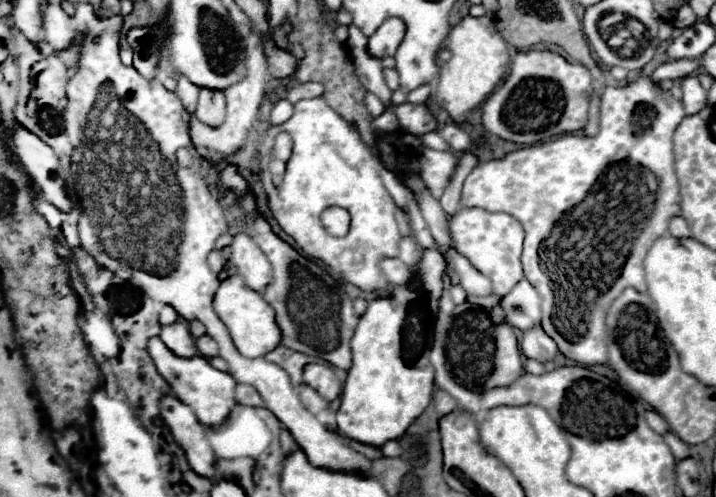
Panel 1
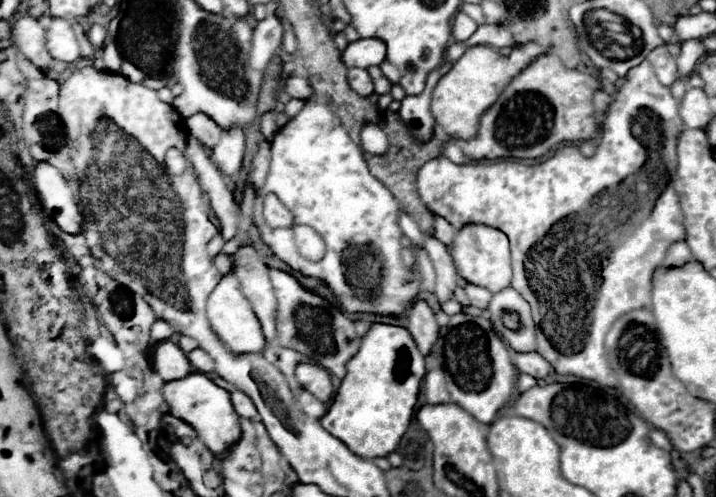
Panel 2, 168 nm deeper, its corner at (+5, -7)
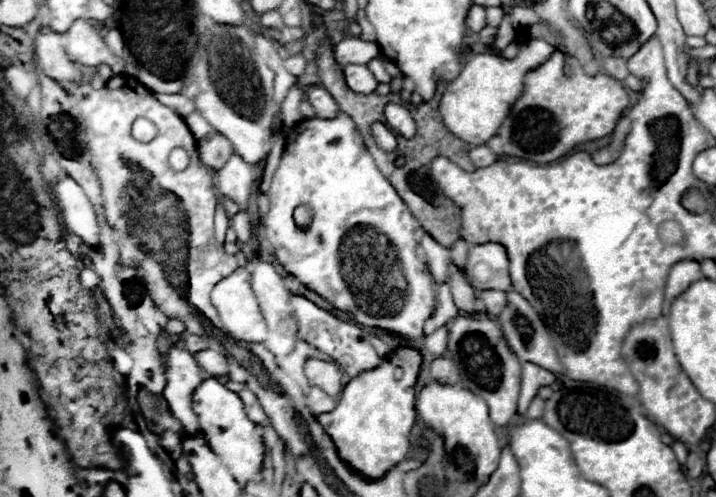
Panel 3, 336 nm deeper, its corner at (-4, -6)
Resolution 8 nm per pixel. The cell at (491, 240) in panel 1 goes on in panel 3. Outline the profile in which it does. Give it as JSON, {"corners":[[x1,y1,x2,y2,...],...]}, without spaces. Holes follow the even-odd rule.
{"corners":[[494,242,470,248,466,278,476,290,504,290,512,288,508,274,506,248]]}

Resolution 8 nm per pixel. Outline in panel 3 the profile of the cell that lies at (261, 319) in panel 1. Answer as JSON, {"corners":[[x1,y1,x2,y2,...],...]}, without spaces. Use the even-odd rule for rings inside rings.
{"corners":[[246,268,234,270,230,276,226,276,224,280,220,280,214,286,212,304,220,314,224,330,228,334,232,334,232,338,242,340,242,342,264,342,266,340,268,328,266,328,266,322,264,322,264,318,260,314,260,306,256,302,252,282,250,282,250,272]]}

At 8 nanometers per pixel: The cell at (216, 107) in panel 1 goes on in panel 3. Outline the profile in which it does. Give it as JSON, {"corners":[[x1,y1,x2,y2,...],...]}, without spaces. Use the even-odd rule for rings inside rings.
{"corners":[[214,134,208,138,208,142,198,142,198,152,200,160,206,166,210,166,212,170,220,170,224,162,228,162,228,158,234,154,234,148,222,134]]}

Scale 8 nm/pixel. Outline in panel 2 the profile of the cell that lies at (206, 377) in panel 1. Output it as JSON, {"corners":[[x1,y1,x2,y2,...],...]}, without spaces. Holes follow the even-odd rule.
{"corners":[[195,371,195,373,189,373,183,379,167,381,163,385,163,395,165,395,165,401,169,405,169,413,183,419,183,421,187,421,197,431,199,439,203,439,203,443,217,457,223,457,223,451,229,445,233,445,235,441,239,441,241,425,239,425,239,417,233,411,229,391,215,385,207,375]]}

